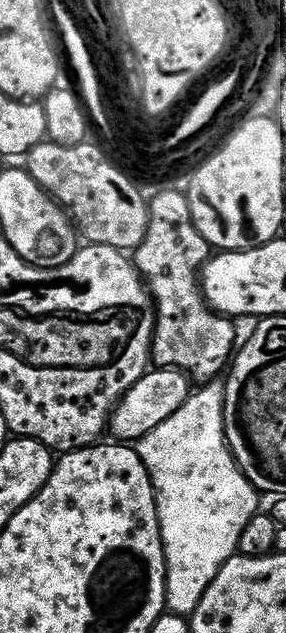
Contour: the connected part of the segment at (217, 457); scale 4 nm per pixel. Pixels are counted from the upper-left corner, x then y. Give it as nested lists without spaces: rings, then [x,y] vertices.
[[[211,381],[195,390],[164,425],[156,425],[152,433],[139,439],[136,450],[140,461],[150,474],[154,486],[154,500],[158,506],[158,520],[162,530],[162,544],[166,554],[166,605],[171,615],[193,616],[208,585],[216,581],[220,569],[239,554],[240,537],[248,529],[248,521],[259,514],[260,493],[244,477],[226,444],[224,429],[224,397],[226,388],[221,382]]]

